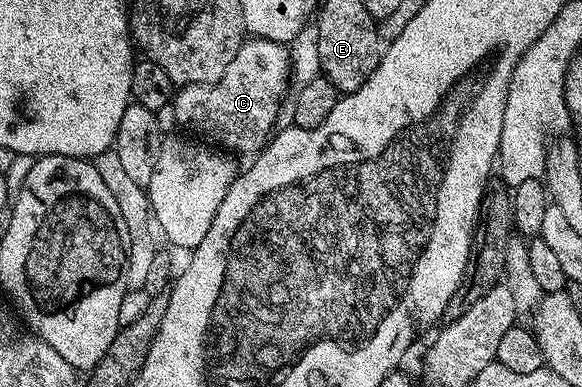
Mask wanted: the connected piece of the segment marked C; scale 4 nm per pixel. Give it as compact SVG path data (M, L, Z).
M249 36L241 43L239 52L235 52L235 60L227 64L227 72L220 80L180 87L174 93L171 111L182 131L192 132L234 155L253 156L265 149L274 133L277 117L290 90L289 46Z

